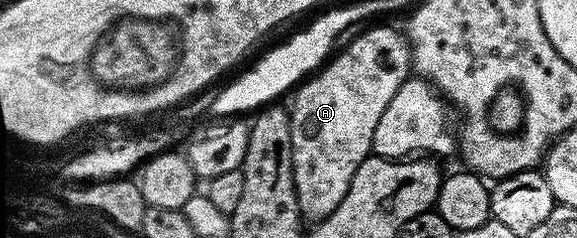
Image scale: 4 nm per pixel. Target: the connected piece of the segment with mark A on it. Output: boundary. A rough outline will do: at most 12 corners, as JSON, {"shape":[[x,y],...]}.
{"shape":[[360,30],[294,92],[304,220],[341,205],[412,74],[406,34]]}

